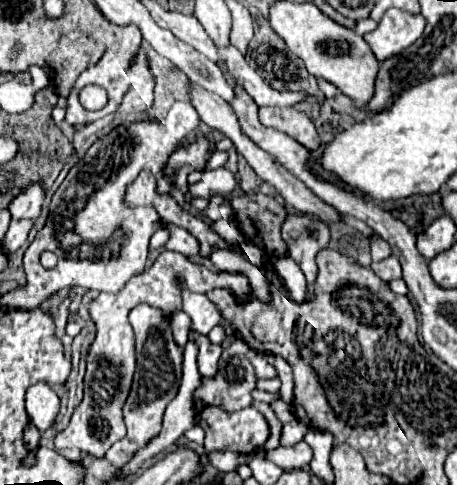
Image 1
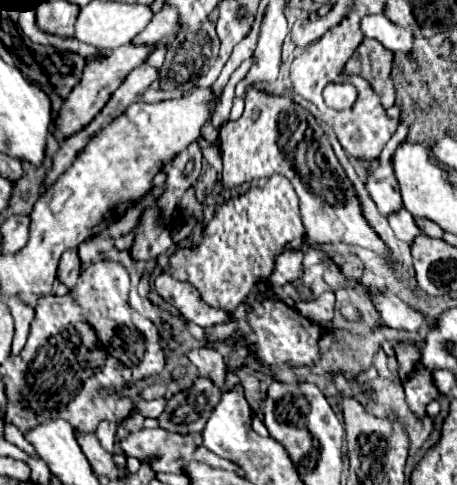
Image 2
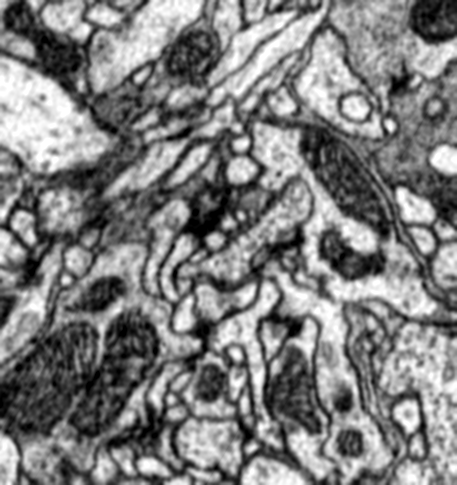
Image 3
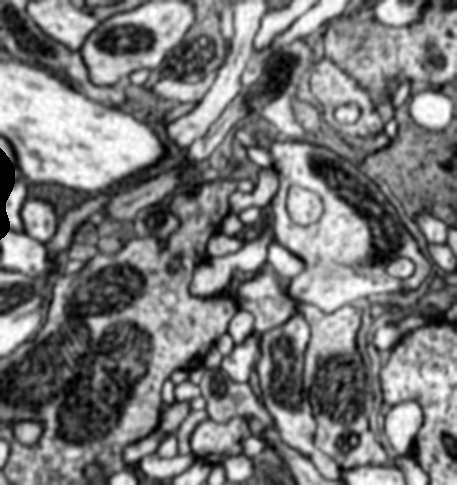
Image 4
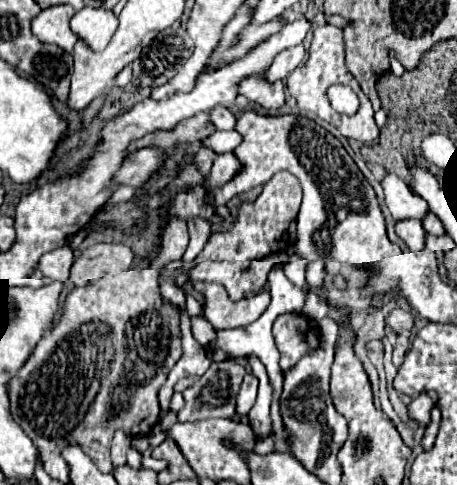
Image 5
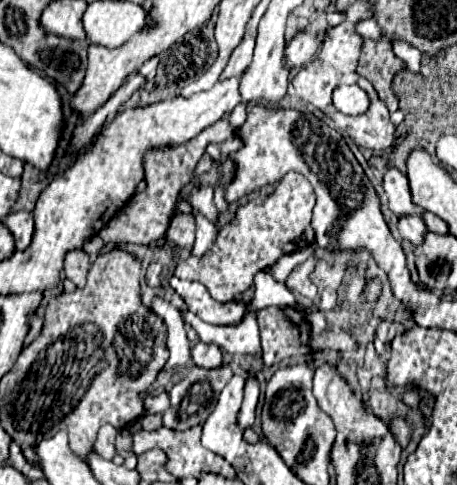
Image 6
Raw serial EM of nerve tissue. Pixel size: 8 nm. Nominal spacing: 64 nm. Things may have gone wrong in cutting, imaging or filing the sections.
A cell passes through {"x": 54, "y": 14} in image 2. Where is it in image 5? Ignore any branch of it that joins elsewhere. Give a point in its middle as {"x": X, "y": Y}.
{"x": 53, "y": 25}

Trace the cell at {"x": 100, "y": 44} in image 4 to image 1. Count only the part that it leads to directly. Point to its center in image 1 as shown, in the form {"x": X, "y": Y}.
{"x": 336, "y": 55}

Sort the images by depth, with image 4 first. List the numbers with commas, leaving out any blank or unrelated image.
4, 1, 3, 5, 6, 2

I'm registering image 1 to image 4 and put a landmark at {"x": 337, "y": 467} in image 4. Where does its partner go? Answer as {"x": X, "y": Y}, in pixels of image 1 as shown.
{"x": 108, "y": 450}

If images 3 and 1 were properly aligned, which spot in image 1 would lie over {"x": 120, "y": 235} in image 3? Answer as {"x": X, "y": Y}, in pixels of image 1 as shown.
{"x": 345, "y": 248}

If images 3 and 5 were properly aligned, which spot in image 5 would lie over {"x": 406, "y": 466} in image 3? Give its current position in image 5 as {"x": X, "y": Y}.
{"x": 418, "y": 465}

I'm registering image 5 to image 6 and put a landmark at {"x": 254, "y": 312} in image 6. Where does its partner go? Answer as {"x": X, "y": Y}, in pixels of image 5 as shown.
{"x": 269, "y": 316}

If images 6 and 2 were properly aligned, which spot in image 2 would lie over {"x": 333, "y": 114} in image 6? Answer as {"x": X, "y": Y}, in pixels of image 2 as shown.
{"x": 321, "y": 110}

